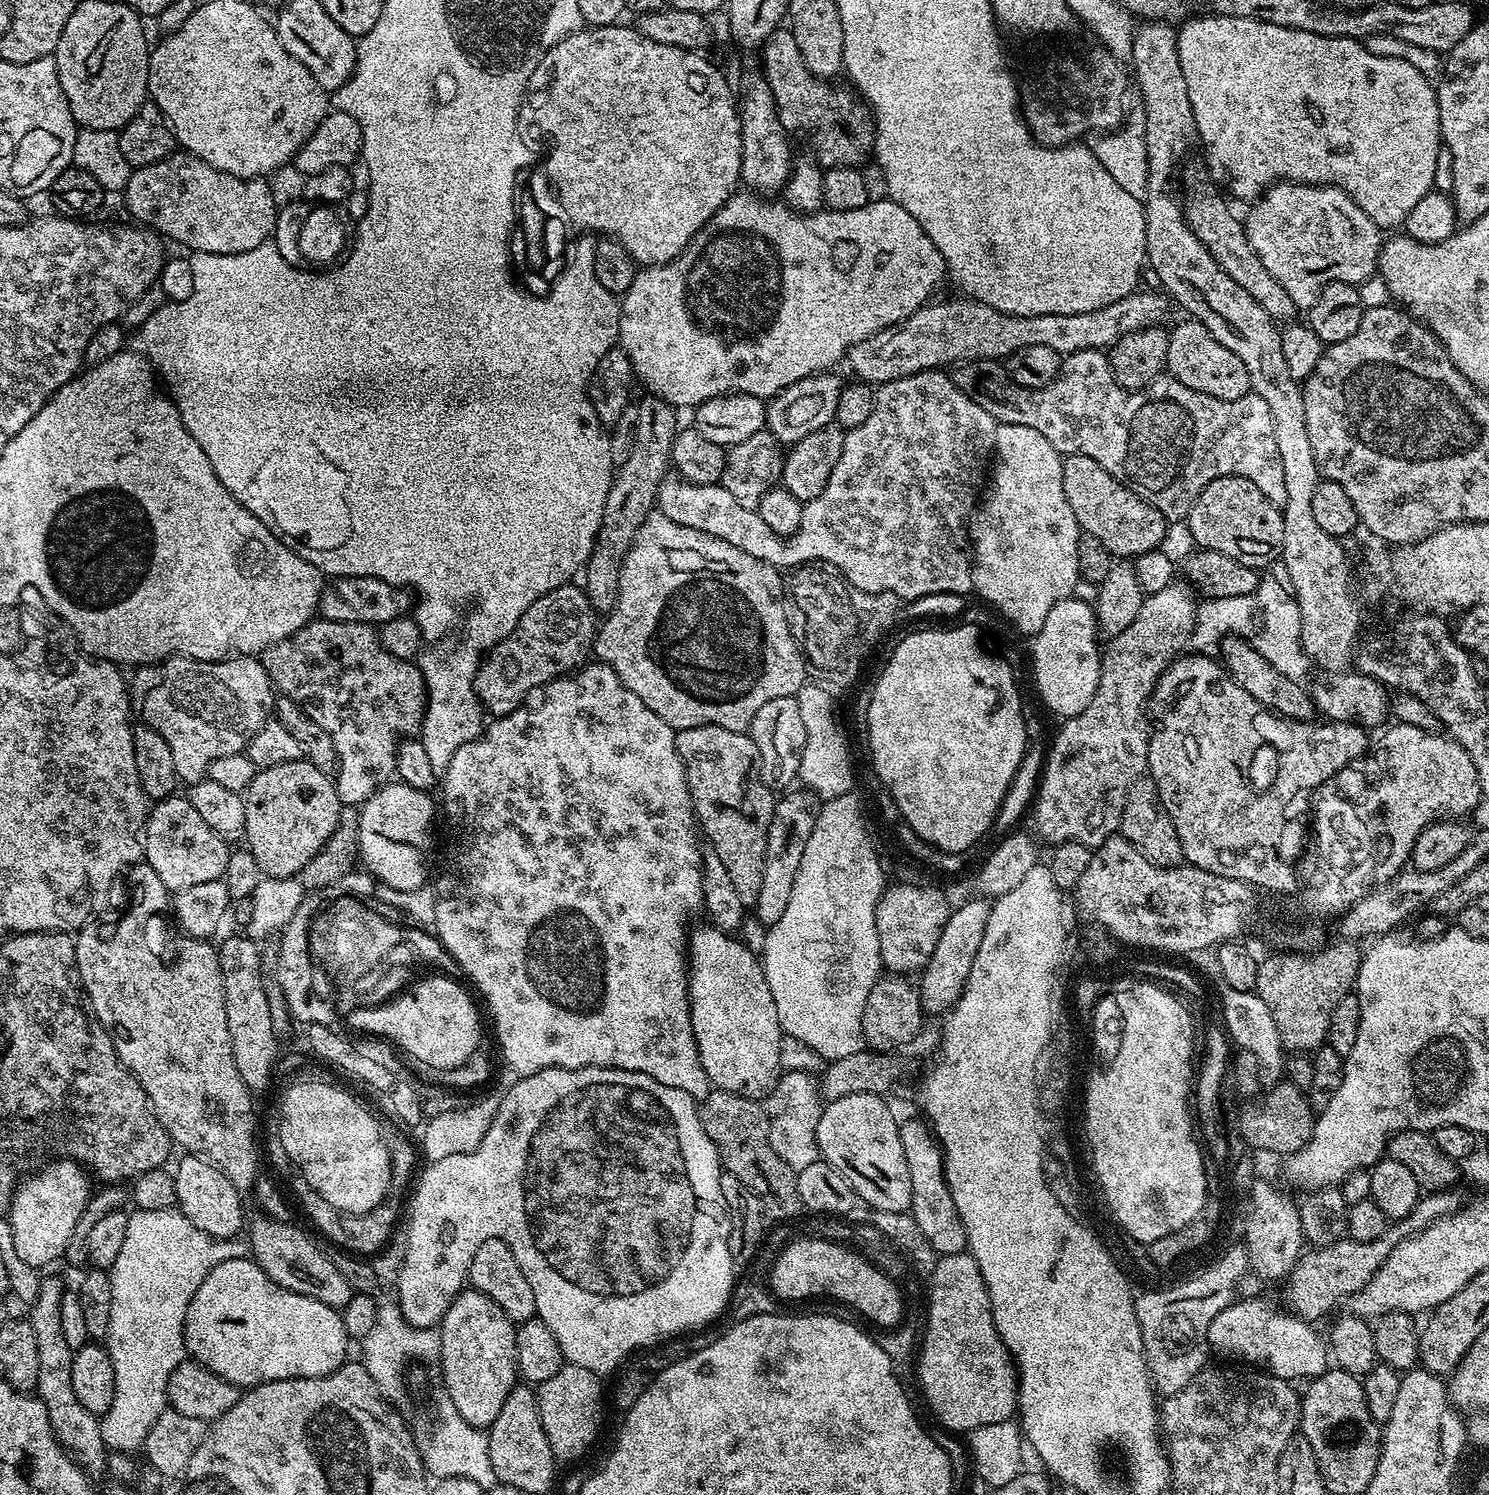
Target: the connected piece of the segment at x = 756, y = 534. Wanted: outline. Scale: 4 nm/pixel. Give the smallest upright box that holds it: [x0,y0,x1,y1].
[658,478,800,570]

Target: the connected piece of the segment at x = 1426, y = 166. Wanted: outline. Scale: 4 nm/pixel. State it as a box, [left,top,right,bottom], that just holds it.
[1176,14,1442,229]

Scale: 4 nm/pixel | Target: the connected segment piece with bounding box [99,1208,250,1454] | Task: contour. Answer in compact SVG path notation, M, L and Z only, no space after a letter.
M167 1208L166 1210L136 1210L129 1215L128 1225L126 1226L126 1238L122 1242L122 1250L118 1253L118 1258L114 1258L112 1267L108 1272L110 1278L110 1326L108 1327L108 1338L106 1347L110 1354L110 1362L114 1362L114 1402L110 1406L110 1410L106 1410L104 1415L99 1417L100 1429L102 1430L102 1442L105 1449L113 1450L118 1454L136 1454L143 1449L144 1439L150 1434L150 1430L154 1426L154 1422L158 1422L158 1418L169 1407L168 1403L168 1380L174 1374L174 1370L186 1360L186 1345L184 1342L184 1323L186 1322L186 1314L190 1310L190 1298L194 1298L194 1294L198 1294L198 1286L202 1286L206 1274L210 1274L210 1270L214 1270L214 1266L218 1266L227 1260L243 1260L249 1255L250 1249L247 1239L229 1238L226 1240L217 1240L208 1235L207 1232L198 1230L198 1226L194 1226L194 1222L190 1222L190 1218L186 1218L176 1208Z

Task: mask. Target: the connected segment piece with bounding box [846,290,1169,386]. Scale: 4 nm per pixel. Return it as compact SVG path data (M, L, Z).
M1137 290L1102 310L1076 315L1011 316L971 298L948 300L945 304L932 302L896 327L855 344L848 351L846 364L860 375L857 377L861 381L879 386L919 372L943 369L948 366L944 364L952 364L955 360L1003 361L1014 350L1022 350L1022 346L1050 346L1050 350L1064 356L1086 349L1103 351L1132 332L1157 327L1164 322L1169 301L1165 295L1158 294Z

